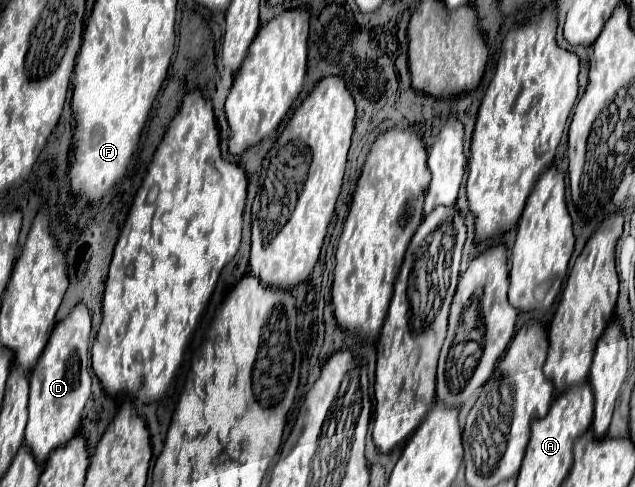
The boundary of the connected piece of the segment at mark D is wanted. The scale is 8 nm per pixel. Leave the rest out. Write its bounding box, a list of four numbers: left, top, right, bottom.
[24,303,90,465]

